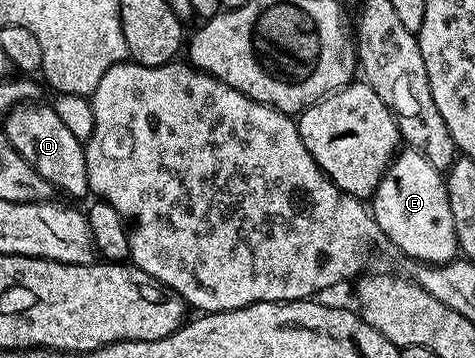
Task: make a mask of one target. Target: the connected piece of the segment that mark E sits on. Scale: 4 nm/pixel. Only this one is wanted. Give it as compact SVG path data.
M402 148L385 168L371 198L371 212L383 235L416 261L442 265L458 256L455 222L451 219L442 170L431 167L414 149Z

